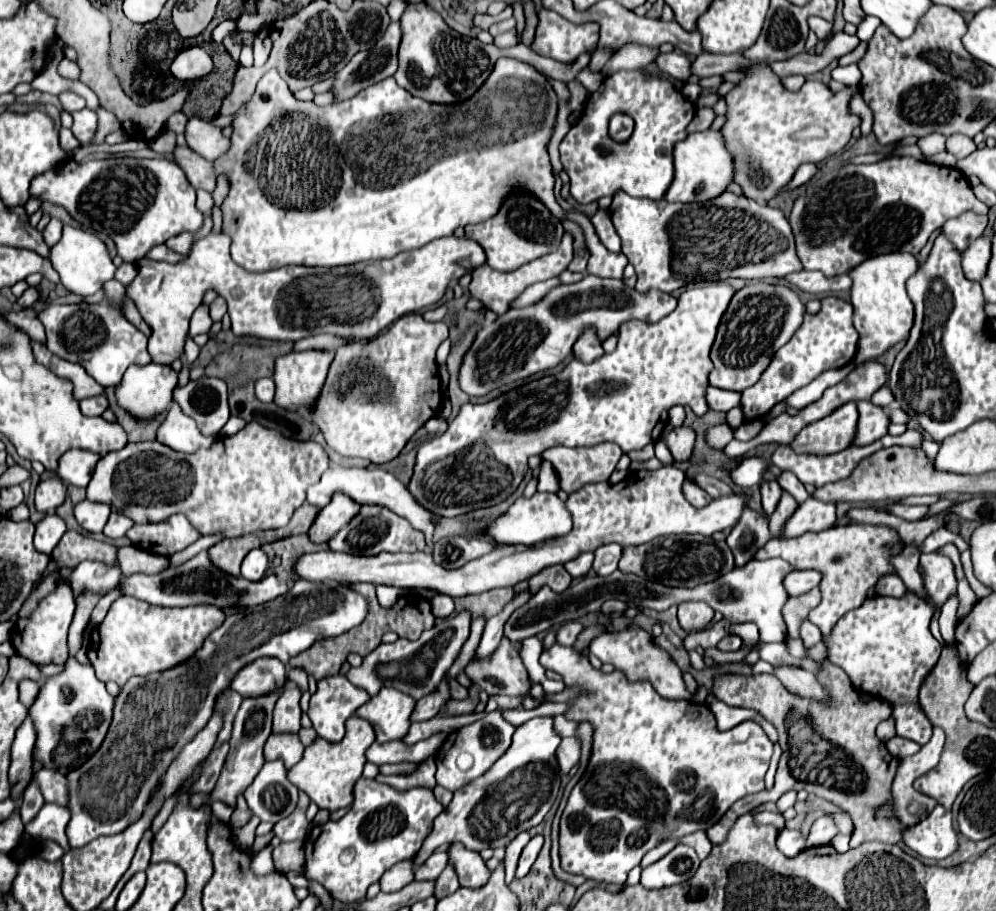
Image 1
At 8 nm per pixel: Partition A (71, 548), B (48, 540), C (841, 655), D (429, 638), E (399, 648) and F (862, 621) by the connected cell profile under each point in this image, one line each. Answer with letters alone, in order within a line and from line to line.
A
B
C F
D E

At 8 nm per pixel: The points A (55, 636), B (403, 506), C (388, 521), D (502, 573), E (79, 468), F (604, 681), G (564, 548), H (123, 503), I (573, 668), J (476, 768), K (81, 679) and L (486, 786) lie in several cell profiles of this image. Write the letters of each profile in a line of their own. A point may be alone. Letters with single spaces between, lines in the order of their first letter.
A
B
C
D G
E
F I
H
J
K
L

